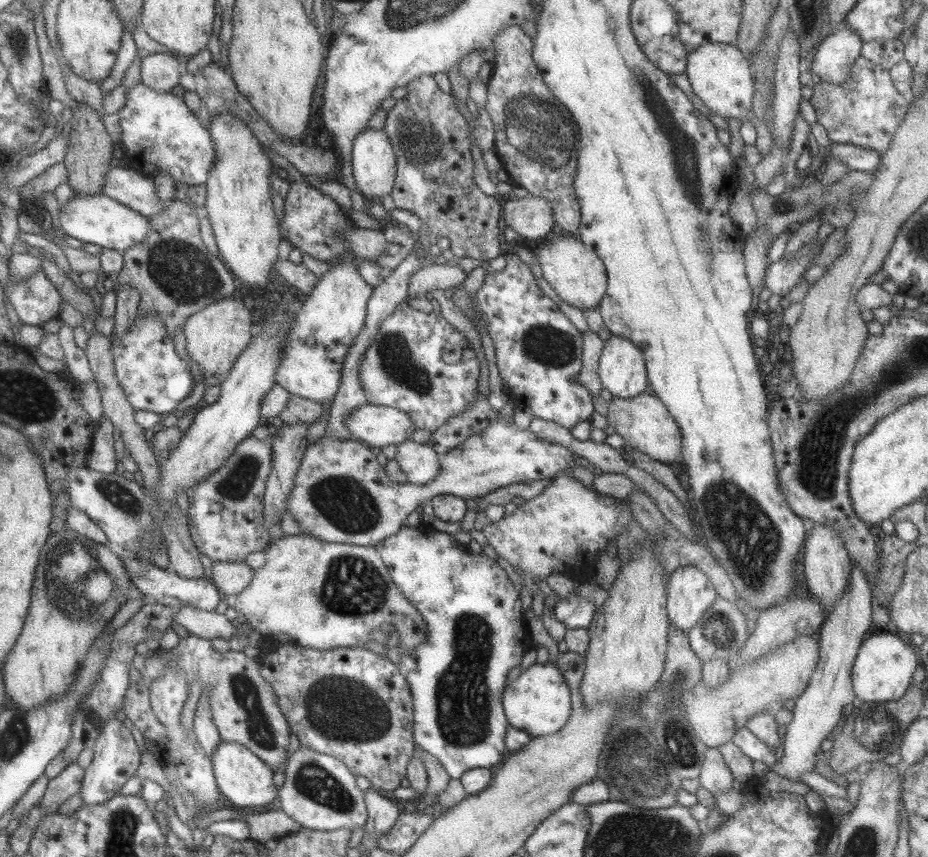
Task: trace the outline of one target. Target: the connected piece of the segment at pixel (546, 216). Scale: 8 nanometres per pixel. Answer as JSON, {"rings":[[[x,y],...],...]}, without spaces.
{"rings":[[[527,195],[522,198],[507,200],[501,209],[503,224],[512,228],[519,236],[529,240],[539,236],[549,235],[549,231],[555,226],[550,204],[544,198]]]}

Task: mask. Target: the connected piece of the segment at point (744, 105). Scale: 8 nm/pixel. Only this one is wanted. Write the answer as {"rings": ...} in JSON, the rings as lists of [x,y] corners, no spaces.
{"rings":[[[706,42],[686,56],[685,74],[693,94],[701,100],[705,108],[726,118],[745,118],[752,105],[754,80],[748,60],[732,43]]]}

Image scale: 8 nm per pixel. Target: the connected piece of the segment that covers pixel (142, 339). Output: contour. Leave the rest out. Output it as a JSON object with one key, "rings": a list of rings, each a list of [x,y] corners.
{"rings":[[[145,313],[136,315],[131,329],[123,335],[117,337],[113,334],[109,337],[111,342],[111,354],[113,355],[114,373],[118,380],[120,389],[123,390],[127,402],[135,411],[145,410],[155,412],[164,417],[169,413],[175,412],[176,406],[188,396],[195,386],[189,374],[187,361],[181,361],[174,352],[173,340],[165,333],[165,327],[157,313]]]}

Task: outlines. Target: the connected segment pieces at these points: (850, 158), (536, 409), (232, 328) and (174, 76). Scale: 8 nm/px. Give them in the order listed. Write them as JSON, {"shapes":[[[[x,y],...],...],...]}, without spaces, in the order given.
{"shapes":[[[[831,143],[831,156],[840,160],[849,170],[873,173],[878,167],[880,153],[855,145]]],[[[507,254],[506,266],[501,272],[487,273],[481,288],[473,296],[477,310],[483,314],[482,322],[495,348],[496,367],[504,392],[516,407],[527,407],[534,421],[556,423],[570,429],[581,421],[590,421],[594,412],[591,396],[576,379],[581,370],[582,334],[559,311],[558,305],[543,294],[531,270],[514,254]]],[[[233,297],[217,300],[205,309],[189,316],[182,326],[185,335],[188,356],[207,376],[225,378],[233,366],[237,355],[241,354],[253,338],[254,327],[251,324],[250,312],[241,302]]],[[[165,52],[147,55],[140,63],[140,82],[155,92],[170,92],[183,72],[177,59]]]]}

